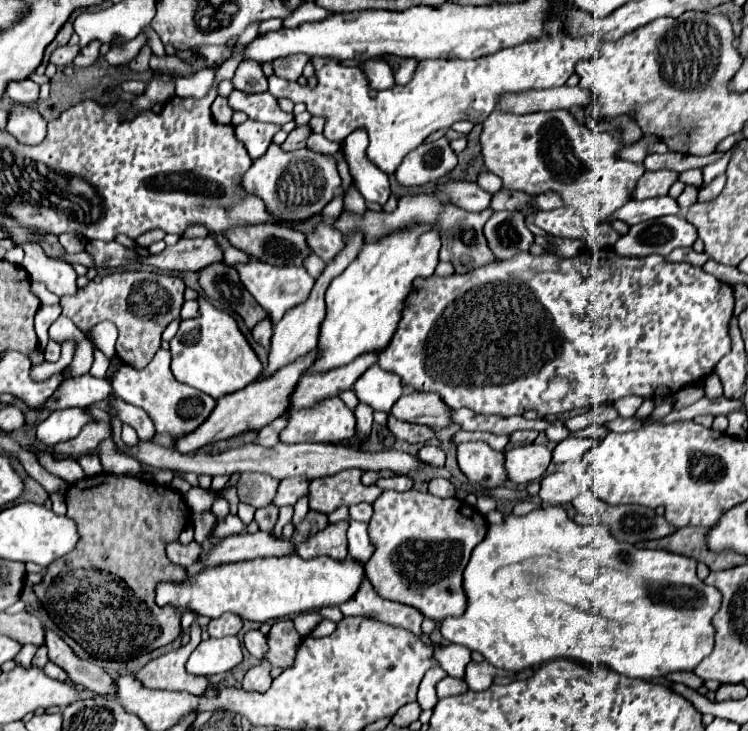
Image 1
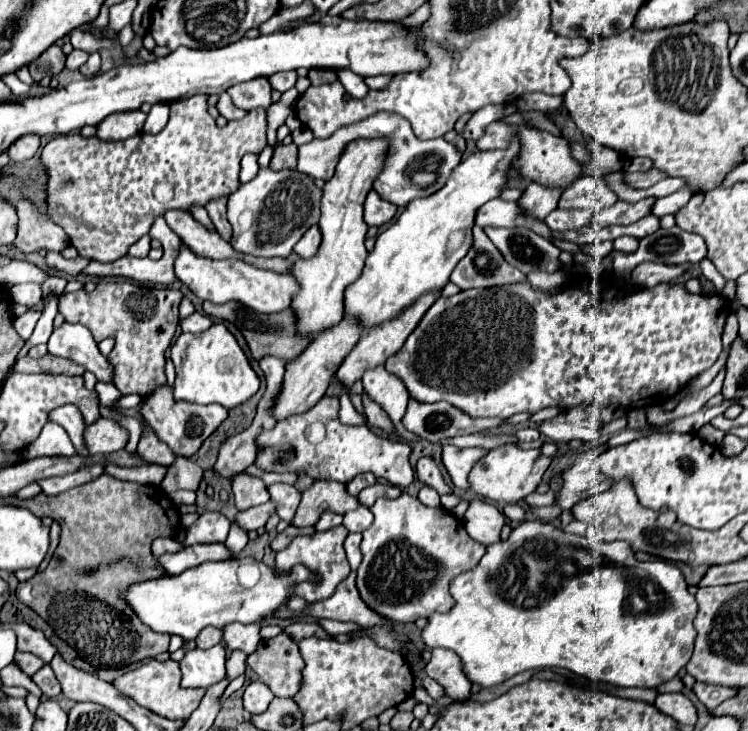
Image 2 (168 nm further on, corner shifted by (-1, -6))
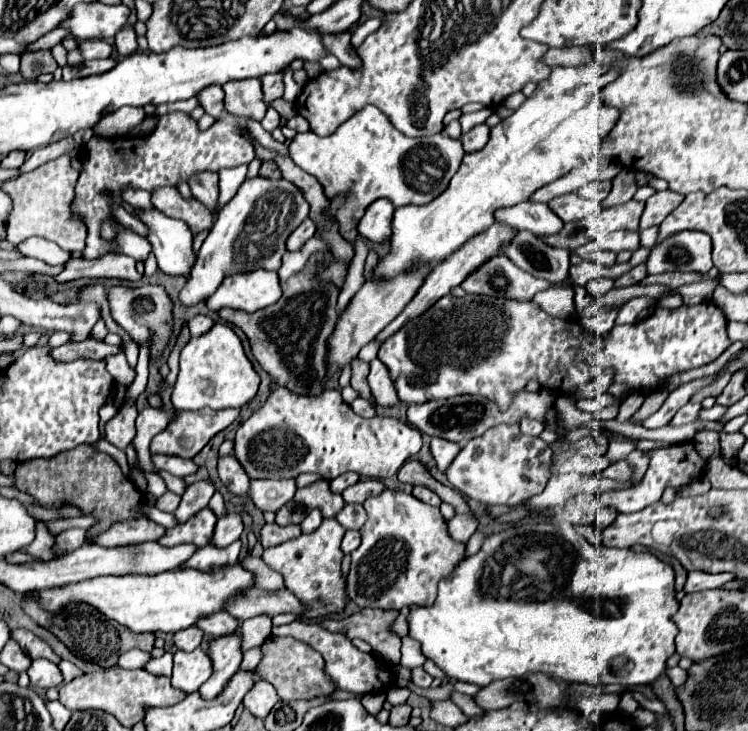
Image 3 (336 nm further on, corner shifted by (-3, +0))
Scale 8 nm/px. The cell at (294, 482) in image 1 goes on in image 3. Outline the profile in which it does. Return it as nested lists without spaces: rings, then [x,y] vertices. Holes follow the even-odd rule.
[[[237,511],[227,513],[221,517],[215,525],[215,535],[213,535],[213,545],[217,547],[227,547],[233,541],[237,541],[243,533],[243,517]]]

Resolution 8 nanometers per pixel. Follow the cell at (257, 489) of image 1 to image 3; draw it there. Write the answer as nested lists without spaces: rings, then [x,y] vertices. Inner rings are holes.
[[[221,457],[219,459],[219,477],[225,483],[225,487],[235,493],[245,497],[251,479],[247,479],[247,471],[243,469],[243,465],[239,465],[239,461],[235,457]]]

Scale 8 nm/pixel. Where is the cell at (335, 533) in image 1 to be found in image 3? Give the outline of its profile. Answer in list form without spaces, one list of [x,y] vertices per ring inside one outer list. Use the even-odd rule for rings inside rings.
[[[325,519],[319,529],[313,533],[299,535],[291,541],[285,541],[277,547],[269,547],[263,553],[263,561],[283,575],[285,587],[299,597],[305,605],[309,605],[309,611],[303,615],[307,619],[319,619],[327,613],[337,613],[345,607],[347,597],[343,591],[343,577],[341,577],[341,539],[345,535],[345,529],[335,519]]]

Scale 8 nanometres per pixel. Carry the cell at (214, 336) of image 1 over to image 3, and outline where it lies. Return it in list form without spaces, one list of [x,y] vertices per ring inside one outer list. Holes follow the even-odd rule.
[[[215,323],[211,331],[191,337],[181,351],[179,377],[173,385],[173,407],[183,411],[199,411],[203,407],[225,409],[243,407],[249,403],[259,389],[259,375],[247,359],[241,339],[225,323]]]

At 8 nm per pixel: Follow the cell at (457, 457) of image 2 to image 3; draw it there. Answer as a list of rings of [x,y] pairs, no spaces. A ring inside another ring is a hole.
[[[431,439],[431,451],[433,457],[437,461],[437,469],[441,473],[447,471],[447,465],[451,465],[451,461],[455,459],[455,453],[459,453],[461,445],[455,445],[451,441],[443,441],[443,439]]]

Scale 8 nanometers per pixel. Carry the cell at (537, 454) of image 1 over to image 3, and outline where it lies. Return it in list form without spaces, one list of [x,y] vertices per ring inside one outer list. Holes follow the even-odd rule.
[[[497,425],[489,429],[485,435],[471,439],[455,457],[451,467],[447,469],[447,479],[451,485],[461,491],[463,495],[485,503],[485,505],[519,505],[521,501],[529,499],[531,495],[537,495],[545,489],[549,481],[549,469],[553,461],[553,451],[551,447],[541,441],[539,437],[529,437],[519,431],[519,425]]]

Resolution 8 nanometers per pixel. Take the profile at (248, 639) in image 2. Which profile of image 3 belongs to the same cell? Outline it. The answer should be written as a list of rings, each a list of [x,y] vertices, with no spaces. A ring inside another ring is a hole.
[[[223,611],[223,613],[215,613],[215,615],[207,617],[207,619],[201,619],[197,623],[197,627],[203,629],[207,635],[225,637],[227,633],[235,633],[241,627],[241,623],[235,621],[235,617],[231,617],[227,611]]]

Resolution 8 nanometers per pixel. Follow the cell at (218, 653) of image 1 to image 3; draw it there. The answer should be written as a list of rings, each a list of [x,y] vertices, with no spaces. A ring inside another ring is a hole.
[[[201,647],[191,653],[187,651],[175,653],[175,665],[171,675],[173,687],[191,693],[197,691],[211,675],[213,675],[211,657],[207,657],[207,651],[203,651]]]

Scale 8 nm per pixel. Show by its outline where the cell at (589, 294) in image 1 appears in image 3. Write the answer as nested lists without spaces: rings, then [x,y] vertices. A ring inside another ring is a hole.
[[[445,295],[431,309],[427,309],[423,315],[415,317],[403,329],[399,329],[393,337],[389,337],[381,345],[377,357],[391,371],[391,377],[393,377],[395,387],[397,387],[397,395],[399,395],[399,399],[403,403],[425,403],[425,401],[431,401],[431,399],[447,399],[447,397],[455,397],[455,395],[481,395],[481,397],[487,397],[487,399],[495,401],[499,405],[499,409],[507,409],[511,399],[515,399],[515,395],[519,391],[523,391],[525,385],[529,381],[533,381],[533,379],[539,381],[539,385],[545,387],[545,389],[567,395],[567,393],[573,393],[577,387],[589,383],[593,377],[601,375],[605,369],[613,369],[613,383],[627,385],[633,393],[651,393],[651,391],[657,391],[659,387],[663,387],[669,377],[673,377],[673,375],[677,375],[681,371],[689,371],[689,369],[695,369],[695,367],[701,367],[701,365],[707,365],[707,363],[715,361],[729,345],[731,345],[731,341],[727,339],[727,319],[725,319],[723,311],[713,301],[703,301],[703,303],[697,303],[697,305],[681,305],[677,309],[665,309],[665,307],[657,305],[655,311],[651,313],[651,317],[647,317],[647,321],[639,321],[639,325],[615,325],[609,333],[595,335],[595,333],[589,333],[577,319],[559,319],[559,317],[547,315],[533,301],[507,301],[505,297],[481,297],[481,295],[479,297],[451,297],[451,295]]]

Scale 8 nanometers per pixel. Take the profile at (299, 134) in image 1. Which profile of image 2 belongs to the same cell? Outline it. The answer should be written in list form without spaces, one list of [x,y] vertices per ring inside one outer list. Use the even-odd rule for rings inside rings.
[[[289,143],[289,145],[277,145],[273,159],[269,163],[269,167],[273,171],[281,171],[281,169],[295,169],[297,165],[297,145]]]

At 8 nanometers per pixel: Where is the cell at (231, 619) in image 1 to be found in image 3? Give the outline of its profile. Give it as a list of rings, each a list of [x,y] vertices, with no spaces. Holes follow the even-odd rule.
[[[193,625],[191,629],[183,629],[183,631],[175,633],[175,645],[177,645],[177,649],[193,651],[193,649],[197,649],[197,647],[201,645],[203,635],[205,635],[205,633],[203,633],[199,627]]]

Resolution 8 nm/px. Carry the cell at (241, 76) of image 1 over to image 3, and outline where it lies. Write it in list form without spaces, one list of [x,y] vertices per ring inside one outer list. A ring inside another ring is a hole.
[[[259,79],[229,81],[227,85],[223,85],[223,91],[225,91],[225,109],[229,113],[251,115],[257,121],[263,119],[269,105],[263,101]]]

